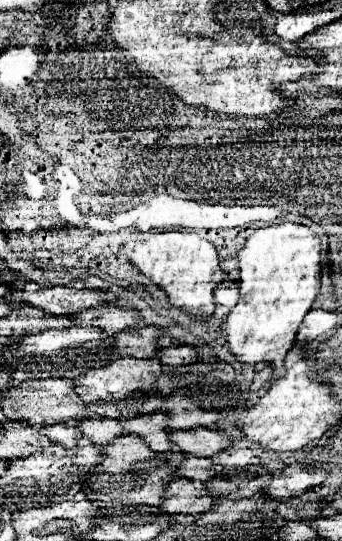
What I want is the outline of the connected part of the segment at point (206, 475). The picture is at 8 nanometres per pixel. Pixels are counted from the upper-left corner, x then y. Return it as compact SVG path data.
M186 456L180 468L176 470L178 476L182 478L192 478L192 480L202 480L208 482L216 476L216 464L212 458L196 458L196 456Z

